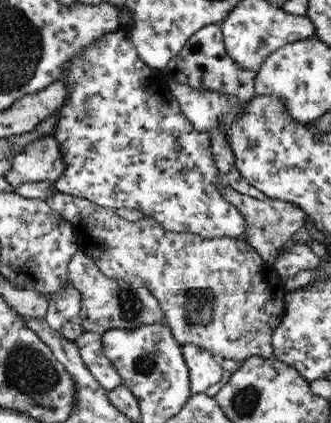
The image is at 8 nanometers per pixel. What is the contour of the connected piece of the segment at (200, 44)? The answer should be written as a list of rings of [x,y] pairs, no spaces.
[[[220,23],[205,26],[197,30],[184,45],[184,49],[169,61],[168,65],[175,80],[195,88],[195,91],[215,91],[221,95],[231,95],[239,99],[241,110],[245,111],[245,106],[256,98],[256,73],[257,71],[247,71],[240,67],[239,60],[233,58],[227,51],[225,39]]]

